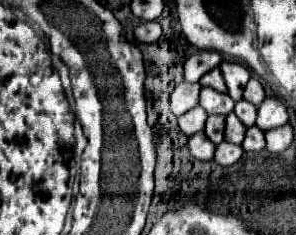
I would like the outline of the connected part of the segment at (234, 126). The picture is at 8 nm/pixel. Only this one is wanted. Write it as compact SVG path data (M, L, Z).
M234 112L228 114L226 116L226 126L224 126L224 140L232 142L232 144L242 144L244 132L246 132L246 126L236 118L236 114Z

